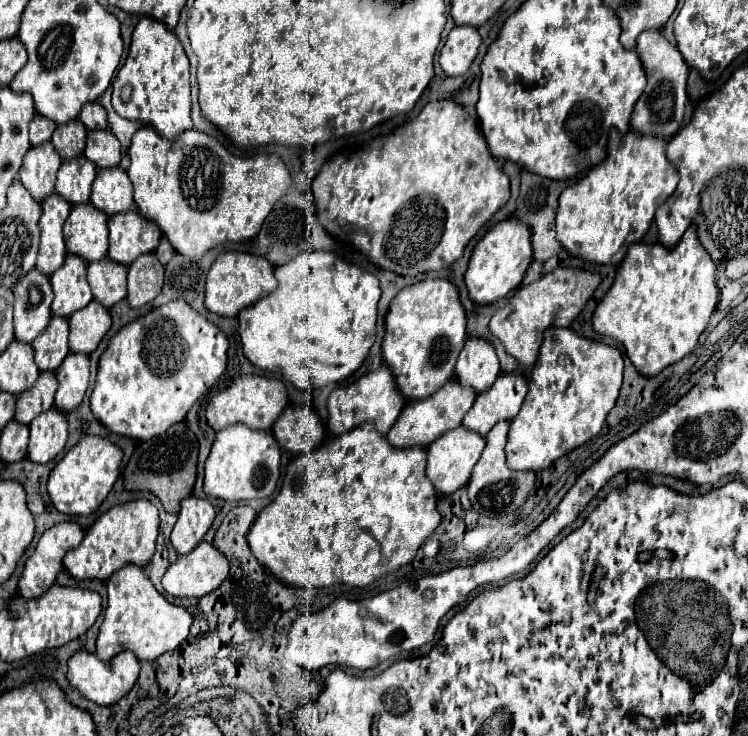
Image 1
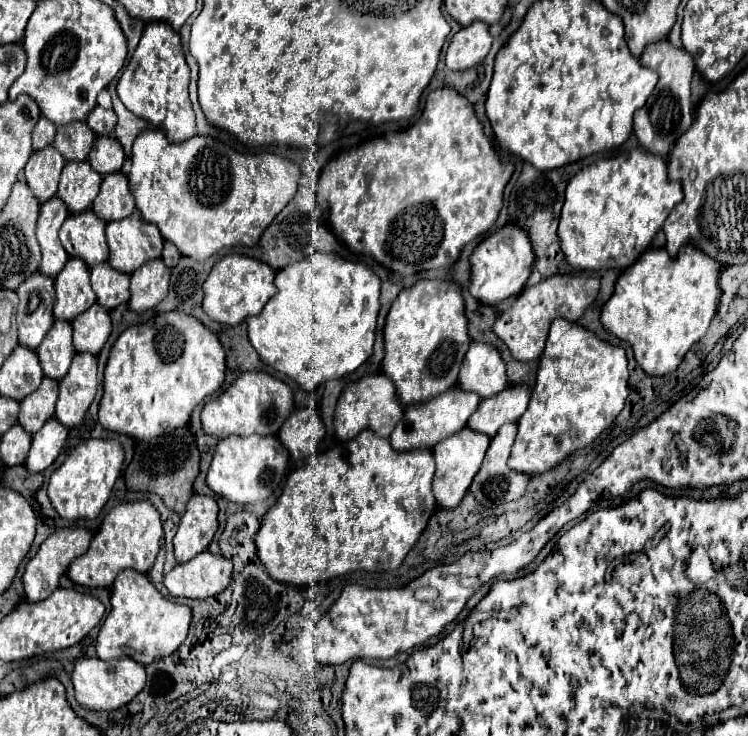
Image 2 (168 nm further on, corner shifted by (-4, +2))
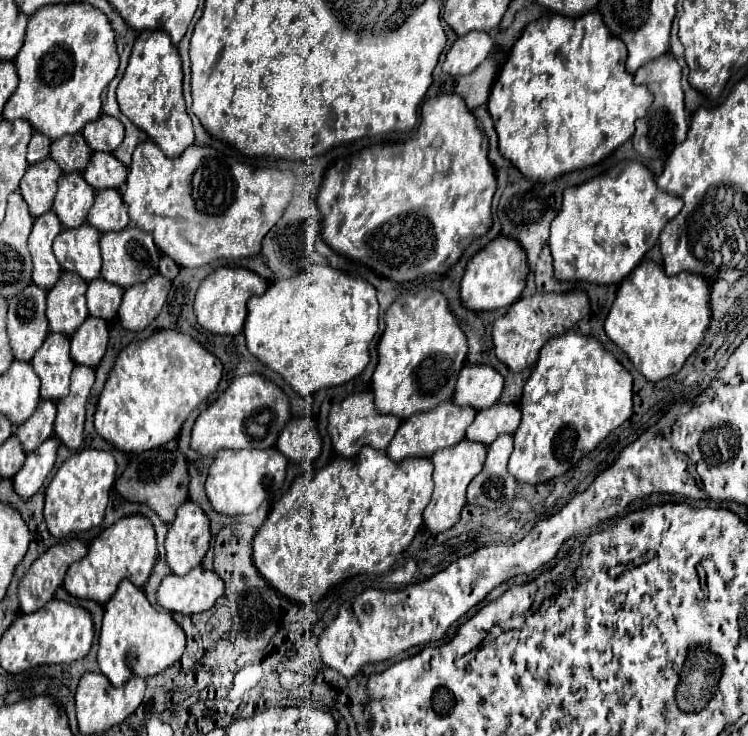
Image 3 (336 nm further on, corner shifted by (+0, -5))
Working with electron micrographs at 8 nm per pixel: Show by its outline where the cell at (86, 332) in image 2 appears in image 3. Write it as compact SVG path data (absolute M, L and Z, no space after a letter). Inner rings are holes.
M89 316L83 322L83 326L77 328L77 332L71 336L71 358L77 364L95 368L107 350L107 342L109 342L107 322Z

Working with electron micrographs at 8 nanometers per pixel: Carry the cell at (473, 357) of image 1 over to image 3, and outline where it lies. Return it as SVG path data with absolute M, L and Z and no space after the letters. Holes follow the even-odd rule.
M465 364L455 386L453 402L457 406L473 406L475 410L491 408L503 392L503 382L503 376L491 366Z

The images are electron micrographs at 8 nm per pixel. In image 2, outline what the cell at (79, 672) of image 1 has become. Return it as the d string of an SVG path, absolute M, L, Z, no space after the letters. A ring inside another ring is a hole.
M99 657L81 659L73 669L73 687L75 699L85 709L93 711L113 711L127 705L143 687L145 687L145 667L131 657L123 657L117 661L103 661Z

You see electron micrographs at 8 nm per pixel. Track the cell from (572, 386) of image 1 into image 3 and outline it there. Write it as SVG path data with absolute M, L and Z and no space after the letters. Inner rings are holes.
M565 332L563 336L551 338L541 348L537 366L523 388L519 404L523 418L515 432L515 450L509 460L509 474L517 482L527 482L527 484L541 484L553 480L555 476L565 474L633 414L631 388L633 388L631 374L593 336Z

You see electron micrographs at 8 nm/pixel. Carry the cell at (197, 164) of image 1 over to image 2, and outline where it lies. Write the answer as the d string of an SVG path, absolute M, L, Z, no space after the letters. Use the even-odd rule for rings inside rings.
M159 129L141 131L133 143L131 161L133 167L129 173L129 185L133 187L135 203L143 219L157 225L163 239L171 241L181 255L193 257L197 261L209 259L221 247L255 245L265 227L295 195L301 175L295 163L277 153L241 155L225 143L205 135L193 135L183 143L171 143Z

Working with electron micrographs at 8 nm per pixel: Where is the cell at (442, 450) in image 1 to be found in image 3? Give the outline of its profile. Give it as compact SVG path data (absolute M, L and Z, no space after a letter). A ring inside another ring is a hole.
M461 440L459 444L455 444L451 448L441 448L431 456L431 462L435 464L435 472L433 472L435 490L433 490L433 498L431 498L429 506L423 512L425 528L429 532L439 534L439 532L453 528L459 522L461 510L465 506L465 490L467 490L469 482L473 480L473 476L477 476L481 472L485 458L487 458L487 446L483 446L479 442L471 442L471 440Z

